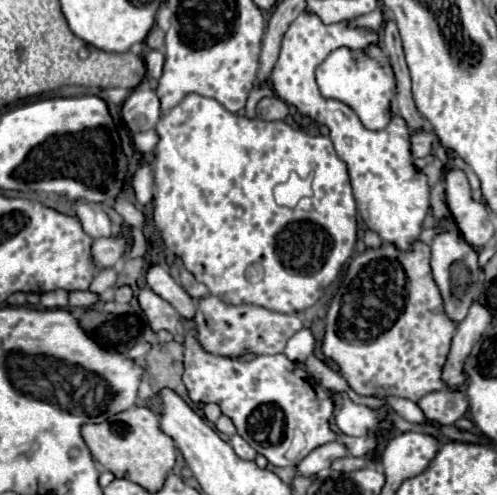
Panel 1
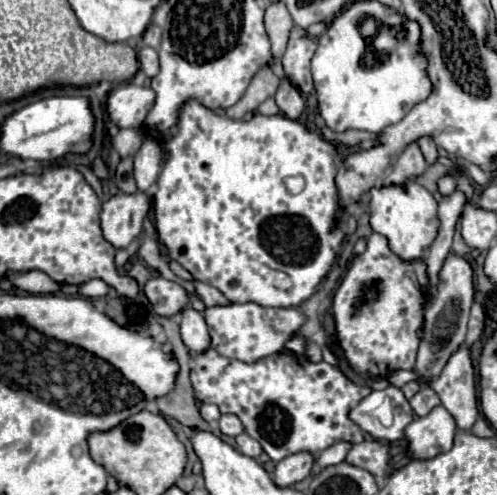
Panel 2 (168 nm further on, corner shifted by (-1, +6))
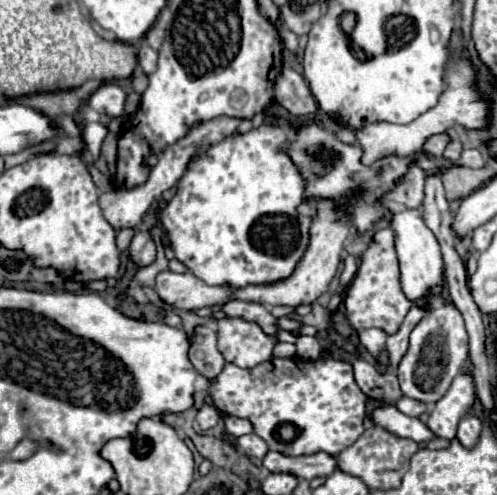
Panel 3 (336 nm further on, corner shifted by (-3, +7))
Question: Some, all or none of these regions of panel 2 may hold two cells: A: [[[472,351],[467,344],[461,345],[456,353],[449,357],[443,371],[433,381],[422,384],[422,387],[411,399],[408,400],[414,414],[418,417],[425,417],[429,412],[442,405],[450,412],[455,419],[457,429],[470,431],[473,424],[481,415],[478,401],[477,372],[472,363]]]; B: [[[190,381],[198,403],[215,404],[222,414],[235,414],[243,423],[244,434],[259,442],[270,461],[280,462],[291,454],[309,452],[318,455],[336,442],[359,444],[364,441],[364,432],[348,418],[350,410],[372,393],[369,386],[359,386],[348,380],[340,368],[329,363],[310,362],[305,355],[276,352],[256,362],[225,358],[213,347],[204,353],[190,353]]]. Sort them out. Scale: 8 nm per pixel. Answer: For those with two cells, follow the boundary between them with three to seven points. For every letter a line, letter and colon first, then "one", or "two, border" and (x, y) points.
A: two, border (426, 382), (435, 392), (441, 404)
B: one

